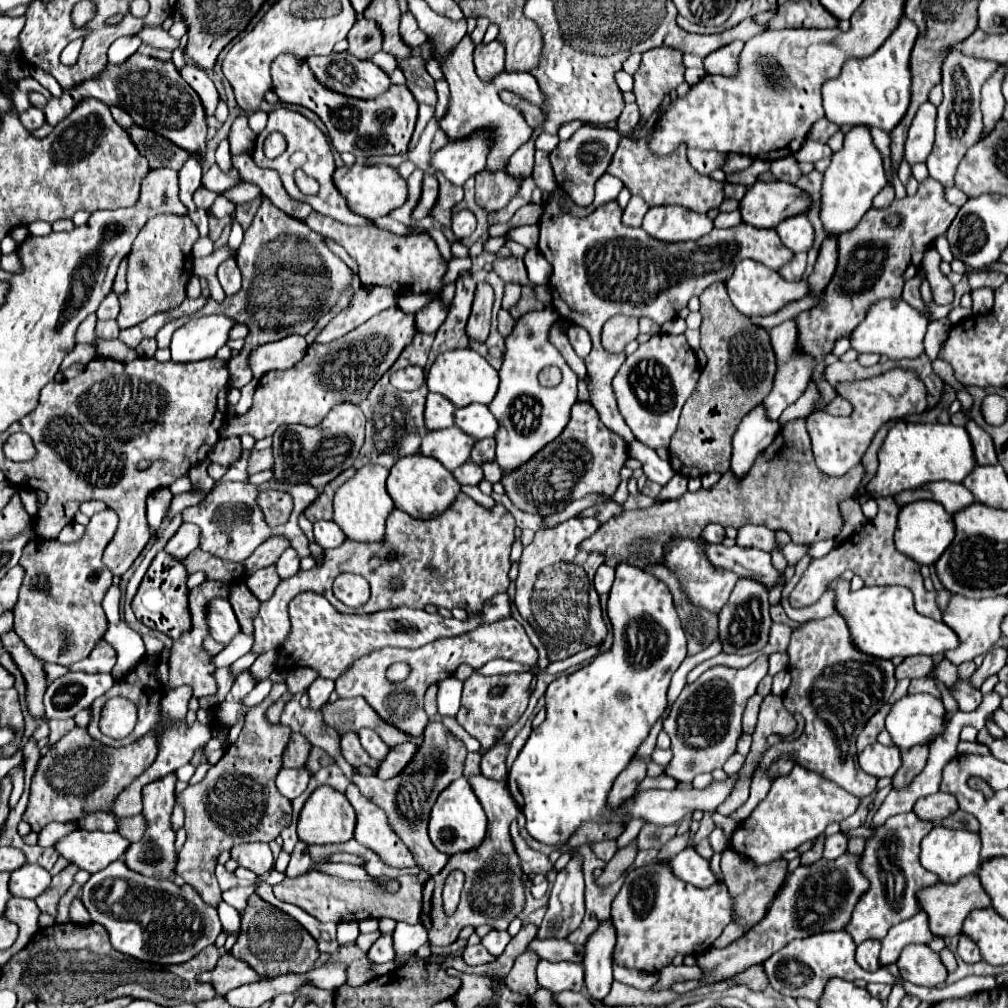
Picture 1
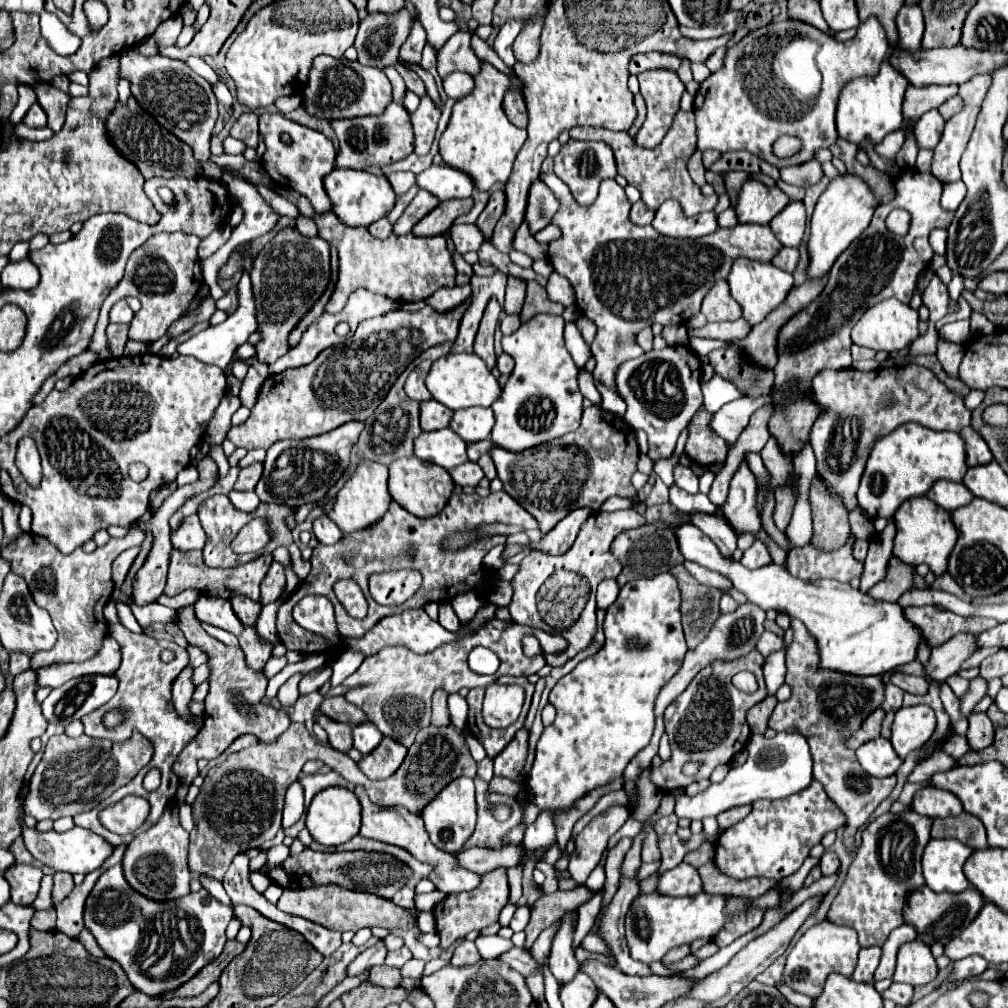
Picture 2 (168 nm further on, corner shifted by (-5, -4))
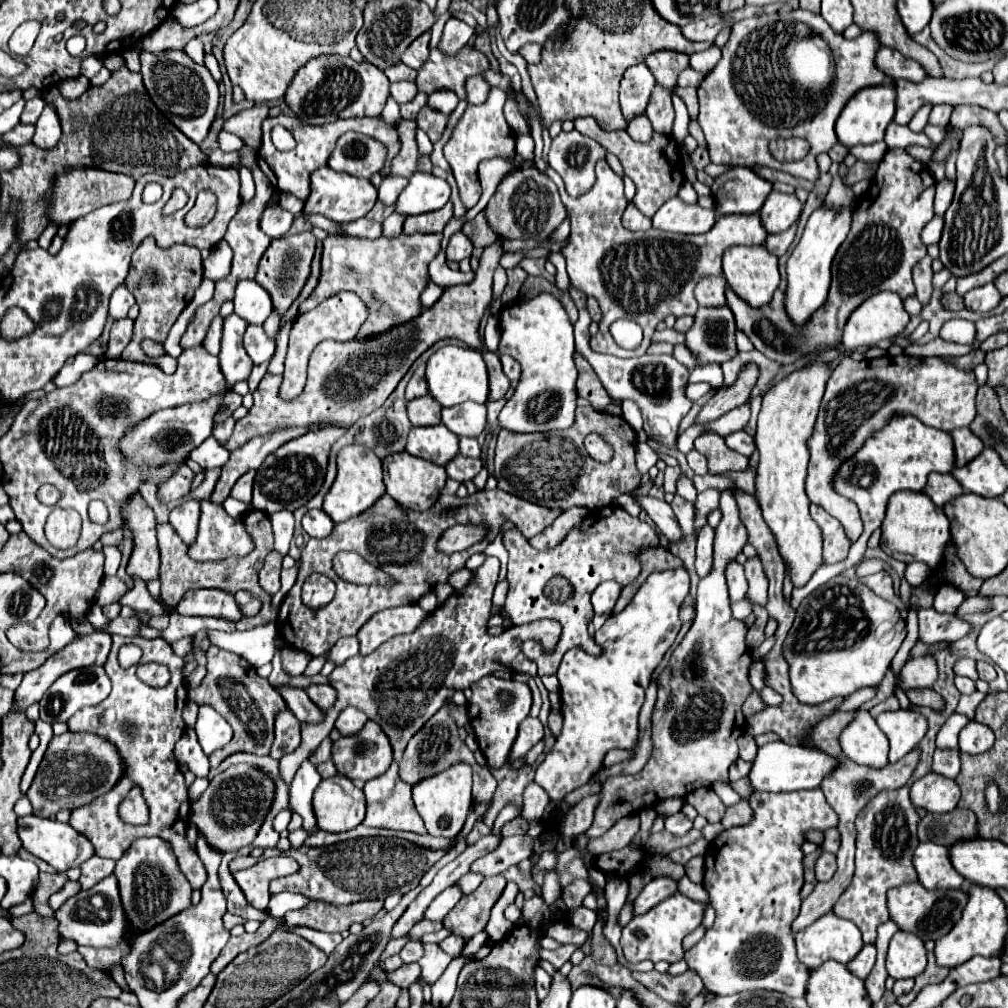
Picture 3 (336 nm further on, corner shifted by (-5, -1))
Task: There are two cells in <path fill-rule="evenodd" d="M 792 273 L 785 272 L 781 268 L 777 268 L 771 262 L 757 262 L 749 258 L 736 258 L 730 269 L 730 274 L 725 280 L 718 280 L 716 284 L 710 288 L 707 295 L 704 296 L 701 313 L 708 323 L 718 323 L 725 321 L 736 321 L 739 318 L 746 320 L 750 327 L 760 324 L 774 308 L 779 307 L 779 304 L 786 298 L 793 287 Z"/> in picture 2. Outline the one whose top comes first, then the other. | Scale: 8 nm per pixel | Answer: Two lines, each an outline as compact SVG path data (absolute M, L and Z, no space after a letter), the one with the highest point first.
M736 258L727 276L732 298L740 304L741 318L746 320L750 327L760 324L774 308L786 298L793 287L792 273L777 268L771 262L757 262L749 258Z
M727 279L718 280L704 296L701 313L708 323L736 321L741 318L740 304L732 298Z

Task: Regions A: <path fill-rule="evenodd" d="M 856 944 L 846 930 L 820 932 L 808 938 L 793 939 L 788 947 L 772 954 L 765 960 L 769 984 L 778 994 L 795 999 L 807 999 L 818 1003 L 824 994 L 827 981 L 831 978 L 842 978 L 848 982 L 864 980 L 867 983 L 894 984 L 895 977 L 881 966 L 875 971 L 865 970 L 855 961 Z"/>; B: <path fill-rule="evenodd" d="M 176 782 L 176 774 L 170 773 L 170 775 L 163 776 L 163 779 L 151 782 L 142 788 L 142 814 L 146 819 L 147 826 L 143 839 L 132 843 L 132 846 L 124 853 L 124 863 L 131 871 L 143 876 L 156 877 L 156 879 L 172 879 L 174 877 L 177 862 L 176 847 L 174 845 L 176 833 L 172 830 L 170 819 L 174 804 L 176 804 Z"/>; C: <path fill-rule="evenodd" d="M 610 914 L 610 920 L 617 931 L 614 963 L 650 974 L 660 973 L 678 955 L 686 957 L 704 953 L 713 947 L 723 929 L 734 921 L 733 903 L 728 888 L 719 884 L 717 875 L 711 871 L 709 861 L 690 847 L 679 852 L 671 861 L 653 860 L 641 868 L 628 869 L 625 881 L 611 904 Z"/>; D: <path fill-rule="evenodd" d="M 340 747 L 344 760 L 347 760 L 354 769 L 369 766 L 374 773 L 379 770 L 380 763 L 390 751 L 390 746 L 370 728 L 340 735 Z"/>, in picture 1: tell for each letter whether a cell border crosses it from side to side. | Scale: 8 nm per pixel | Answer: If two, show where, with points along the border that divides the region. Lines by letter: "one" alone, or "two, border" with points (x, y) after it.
A: one
B: one
C: two, border (670, 861), (671, 870), (684, 882), (692, 883), (701, 888), (718, 884)
D: two, border (357, 732), (360, 745), (368, 755), (379, 763)

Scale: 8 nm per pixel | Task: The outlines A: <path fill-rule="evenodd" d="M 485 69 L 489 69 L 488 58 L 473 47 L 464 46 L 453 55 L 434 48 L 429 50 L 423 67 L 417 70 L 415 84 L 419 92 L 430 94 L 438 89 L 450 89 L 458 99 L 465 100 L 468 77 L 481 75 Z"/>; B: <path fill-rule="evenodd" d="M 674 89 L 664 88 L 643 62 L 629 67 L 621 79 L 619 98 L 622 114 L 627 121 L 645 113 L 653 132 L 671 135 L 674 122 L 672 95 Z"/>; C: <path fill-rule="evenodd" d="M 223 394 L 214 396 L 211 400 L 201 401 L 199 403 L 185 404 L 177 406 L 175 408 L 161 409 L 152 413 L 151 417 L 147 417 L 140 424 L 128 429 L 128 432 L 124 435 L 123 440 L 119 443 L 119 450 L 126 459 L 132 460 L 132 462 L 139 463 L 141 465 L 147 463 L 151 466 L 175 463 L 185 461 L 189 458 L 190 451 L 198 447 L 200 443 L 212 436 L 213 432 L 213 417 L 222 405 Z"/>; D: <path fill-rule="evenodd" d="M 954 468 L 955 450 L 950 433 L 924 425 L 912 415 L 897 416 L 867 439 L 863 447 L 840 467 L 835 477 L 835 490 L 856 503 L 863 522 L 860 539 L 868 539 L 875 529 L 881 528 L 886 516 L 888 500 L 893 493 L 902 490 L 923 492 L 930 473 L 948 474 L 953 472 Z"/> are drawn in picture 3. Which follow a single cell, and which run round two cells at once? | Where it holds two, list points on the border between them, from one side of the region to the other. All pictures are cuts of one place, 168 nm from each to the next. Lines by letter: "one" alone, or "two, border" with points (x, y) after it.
A: one
B: two, border (656, 82), (651, 88), (644, 112)
C: one
D: one

